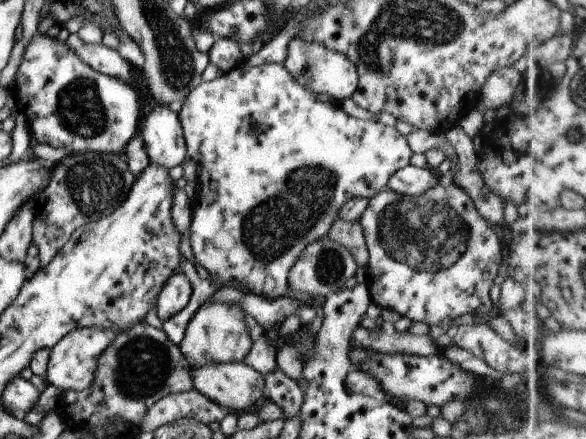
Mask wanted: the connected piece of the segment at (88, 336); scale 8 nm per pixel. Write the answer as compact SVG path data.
M92 327L75 328L67 335L64 335L51 349L51 356L47 366L47 380L46 384L52 384L63 391L78 391L88 388L94 380L95 370L97 369L97 362L99 356L112 344L116 335L120 333L116 329L96 329Z

